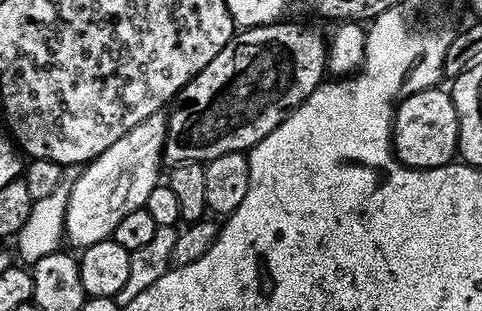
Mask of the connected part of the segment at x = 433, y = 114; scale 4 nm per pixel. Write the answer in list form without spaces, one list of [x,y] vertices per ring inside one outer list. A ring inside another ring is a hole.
[[[444,87],[419,90],[415,94],[405,96],[398,103],[393,113],[393,155],[408,168],[438,168],[444,164],[454,163],[458,155],[459,118],[455,114],[455,102]]]

